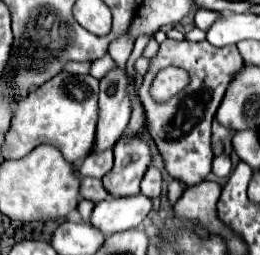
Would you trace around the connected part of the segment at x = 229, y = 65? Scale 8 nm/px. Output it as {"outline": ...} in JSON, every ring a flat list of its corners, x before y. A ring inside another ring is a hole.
{"outline":[[167,39,161,43,159,55,151,59,151,69,143,77,143,85,137,89,139,97,143,101,143,107,147,111,147,121,149,121,149,133,155,139,163,159,165,159,165,169,173,179,181,179,187,183,187,187,201,183,209,171,211,163,215,159,213,143,211,143,211,123,215,117,217,107,221,105,225,91,229,87,229,81,243,69,243,59,237,51,235,45,227,47,213,47,209,41,173,41],[165,67,183,67,189,73,189,85,171,97,165,103,155,101,149,95,151,81,155,75,165,69]]}

